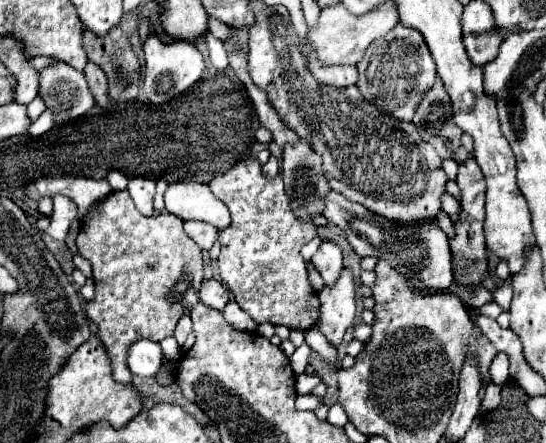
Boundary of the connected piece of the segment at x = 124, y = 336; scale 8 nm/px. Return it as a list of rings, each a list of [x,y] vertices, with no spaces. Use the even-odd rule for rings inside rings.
[[[115,191],[111,197],[107,197],[105,201],[101,201],[101,203],[87,215],[87,219],[85,219],[85,223],[83,223],[83,229],[81,229],[79,237],[77,237],[77,247],[79,247],[79,255],[85,257],[87,261],[91,261],[91,267],[93,267],[95,301],[87,303],[87,315],[89,315],[89,319],[91,319],[91,321],[97,325],[97,329],[99,329],[101,341],[103,341],[103,345],[105,345],[105,349],[107,349],[109,359],[111,359],[111,369],[113,369],[115,381],[119,381],[119,383],[123,383],[123,385],[132,383],[132,374],[127,366],[127,349],[129,345],[135,343],[135,341],[139,341],[139,339],[149,339],[149,341],[155,341],[155,343],[163,341],[165,337],[173,335],[179,317],[185,315],[185,313],[189,313],[191,307],[195,307],[195,303],[199,303],[199,289],[201,289],[201,283],[203,283],[203,259],[201,259],[201,249],[197,247],[197,243],[195,243],[193,239],[189,239],[189,237],[185,235],[185,231],[183,231],[183,219],[179,219],[179,217],[175,217],[175,215],[171,215],[171,213],[163,213],[163,215],[157,215],[157,217],[143,217],[143,215],[135,209],[135,205],[133,205],[133,201],[131,201],[131,197],[129,197],[129,191]]]

